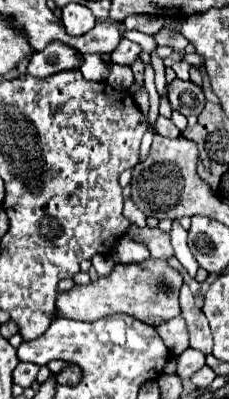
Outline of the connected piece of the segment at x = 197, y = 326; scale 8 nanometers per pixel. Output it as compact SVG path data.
M183 284L181 288L181 316L187 322L187 330L189 330L189 344L195 350L201 350L203 354L211 352L211 330L209 330L209 322L205 318L205 314L195 306L193 302L193 294L189 290L187 284Z

